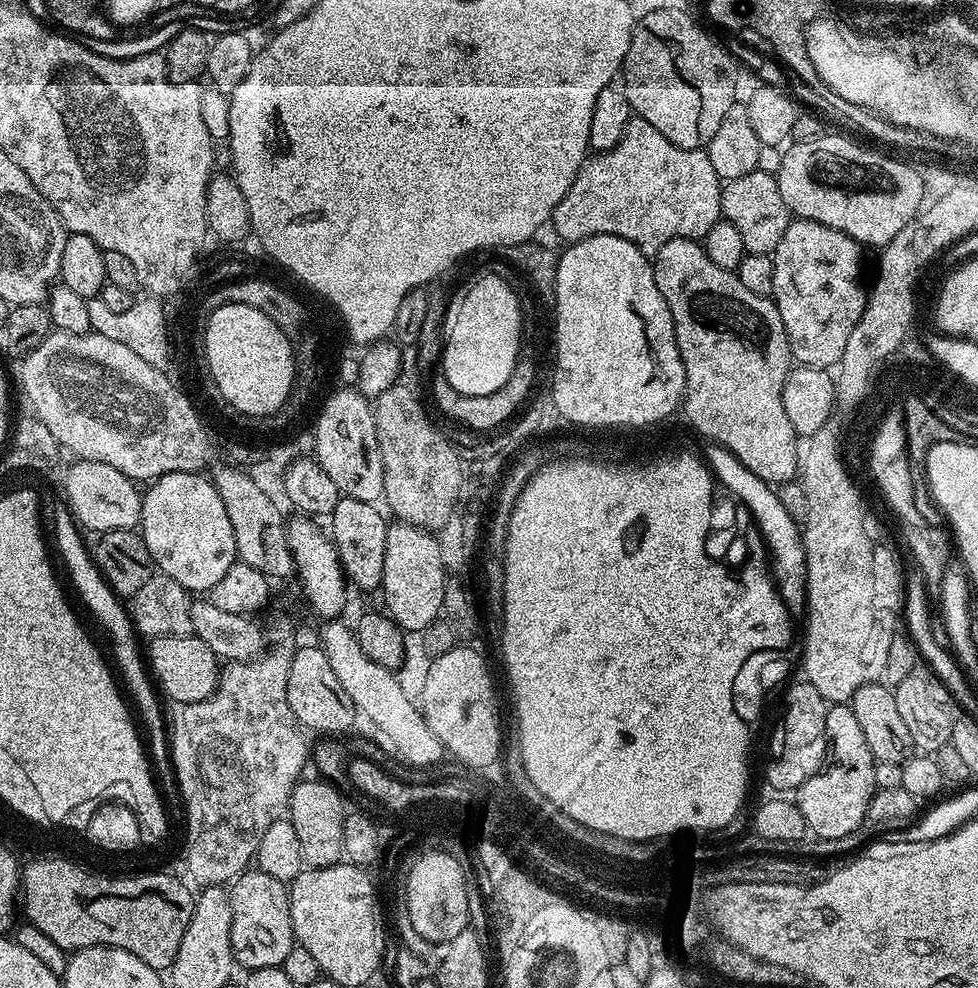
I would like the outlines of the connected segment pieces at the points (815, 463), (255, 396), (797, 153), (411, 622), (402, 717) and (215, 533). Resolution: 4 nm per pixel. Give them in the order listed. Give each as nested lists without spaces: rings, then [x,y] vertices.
[[[836,416],[836,420],[832,420],[832,424],[825,424],[822,430],[817,433],[810,434],[799,445],[800,450],[800,470],[798,473],[798,484],[804,487],[804,504],[808,507],[808,513],[805,514],[804,520],[802,516],[802,535],[804,538],[804,549],[806,550],[806,578],[808,579],[808,610],[806,613],[806,621],[808,625],[804,628],[804,641],[802,648],[808,652],[808,672],[810,676],[807,683],[814,686],[814,690],[818,690],[818,694],[822,694],[822,698],[832,704],[843,704],[851,701],[852,695],[858,690],[858,686],[866,686],[867,684],[875,684],[884,675],[884,667],[886,666],[886,653],[890,651],[888,643],[888,632],[897,635],[898,628],[892,625],[892,620],[888,620],[888,608],[884,608],[884,604],[880,604],[880,600],[876,600],[876,588],[872,588],[872,564],[868,564],[868,560],[872,560],[872,544],[868,544],[868,520],[864,520],[864,512],[860,512],[860,503],[865,501],[862,492],[856,489],[856,484],[851,480],[850,471],[845,467],[841,467],[842,441],[840,435],[840,420],[844,420],[844,416]]]
[[[218,306],[218,310],[208,316],[205,329],[210,332],[206,356],[212,359],[214,382],[226,402],[241,416],[266,414],[276,408],[292,381],[292,363],[286,352],[287,344],[275,328],[270,327],[266,314],[262,314],[262,310]]]
[[[825,134],[813,140],[798,140],[789,143],[783,149],[783,154],[775,177],[789,213],[802,220],[822,222],[822,226],[830,226],[854,238],[861,246],[873,244],[876,250],[883,248],[915,218],[923,202],[923,178],[917,169],[912,169],[892,156],[871,152],[844,136]]]
[[[403,522],[389,523],[386,563],[382,570],[380,588],[384,592],[383,607],[392,621],[400,625],[405,633],[423,633],[435,620],[441,619],[445,583],[446,565],[442,560],[437,537],[427,528]]]
[[[328,620],[322,625],[319,643],[333,667],[338,682],[354,702],[357,713],[370,720],[383,735],[381,745],[397,761],[411,767],[433,767],[444,758],[445,751],[438,738],[430,730],[417,703],[410,700],[393,669],[379,666],[367,658],[357,642],[355,631],[342,620]]]
[[[175,472],[151,481],[140,497],[138,531],[144,537],[146,550],[150,550],[153,565],[192,594],[211,593],[212,588],[218,586],[218,581],[226,574],[226,570],[230,570],[230,566],[238,560],[234,546],[234,529],[230,527],[226,506],[222,506],[222,498],[218,498],[216,485],[207,475],[198,472]]]

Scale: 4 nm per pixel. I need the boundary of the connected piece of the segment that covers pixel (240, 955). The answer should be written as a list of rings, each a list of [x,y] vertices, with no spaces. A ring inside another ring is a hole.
[[[245,870],[231,885],[230,897],[233,914],[233,921],[230,922],[230,946],[233,947],[235,963],[240,968],[244,967],[244,970],[281,967],[296,939],[285,881],[270,878],[270,874],[259,870]]]

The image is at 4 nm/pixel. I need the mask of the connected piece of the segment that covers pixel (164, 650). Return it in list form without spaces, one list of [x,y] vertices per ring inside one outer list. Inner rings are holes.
[[[195,634],[190,636],[154,636],[146,644],[146,664],[158,685],[159,691],[177,705],[193,704],[196,700],[205,700],[211,692],[216,691],[220,682],[222,664]],[[148,644],[148,648],[147,648]],[[164,692],[165,694],[164,694]]]

